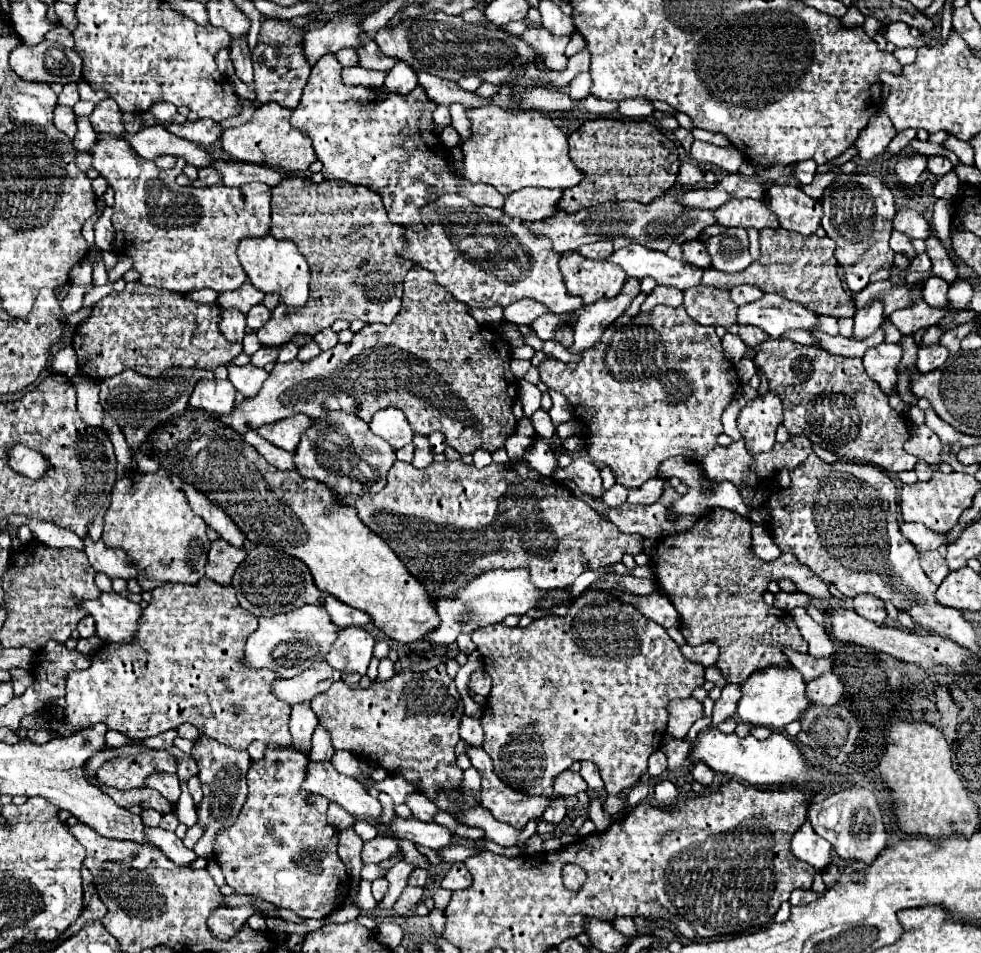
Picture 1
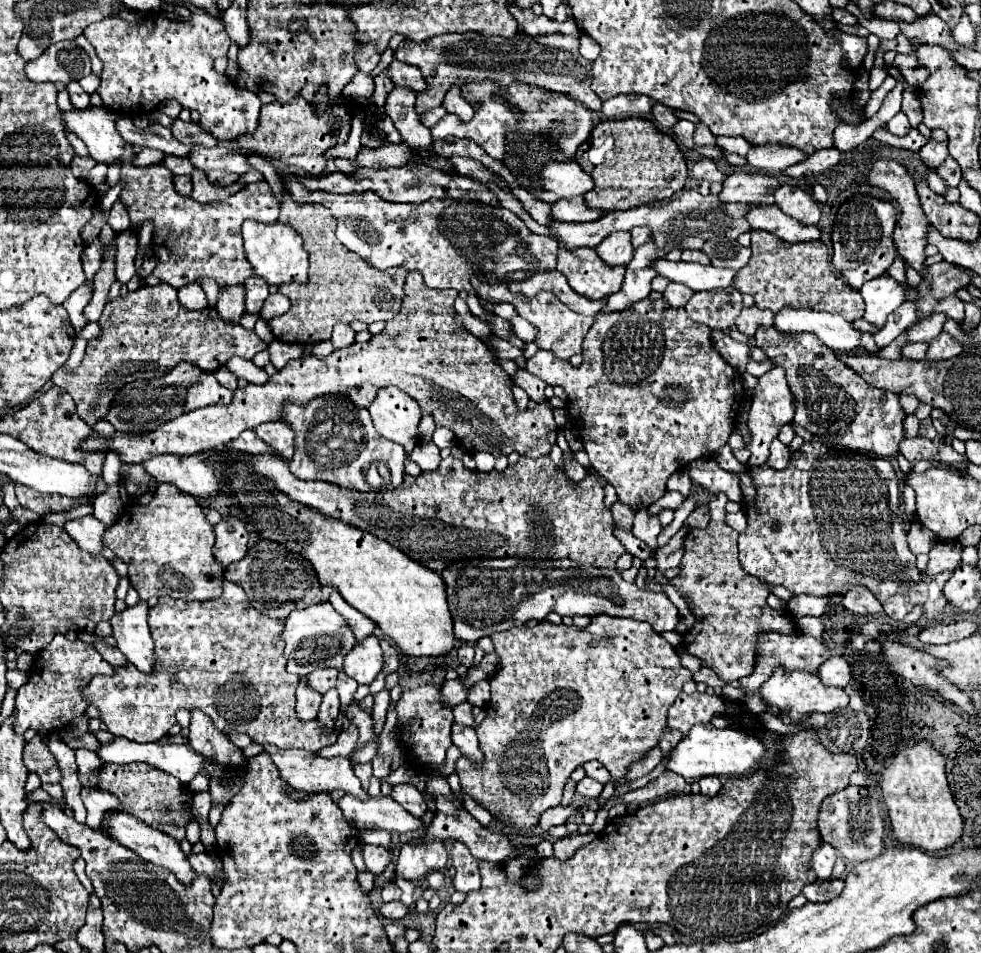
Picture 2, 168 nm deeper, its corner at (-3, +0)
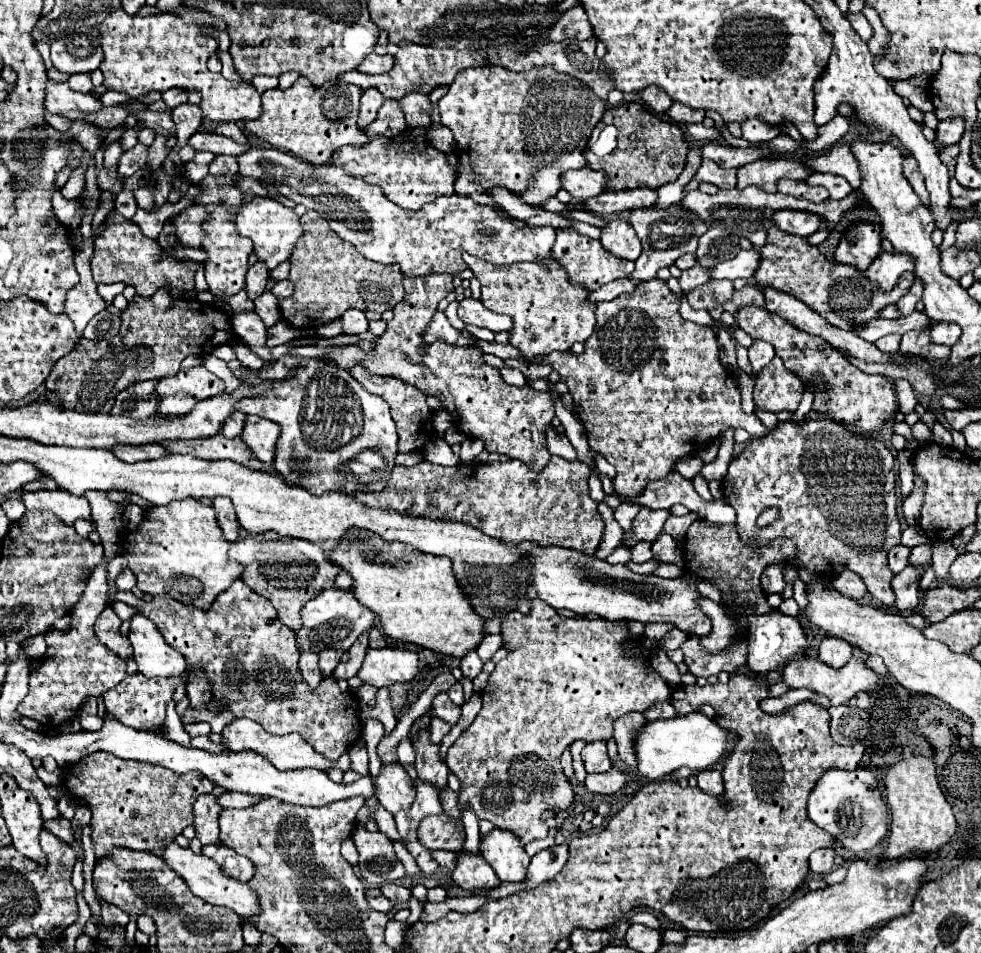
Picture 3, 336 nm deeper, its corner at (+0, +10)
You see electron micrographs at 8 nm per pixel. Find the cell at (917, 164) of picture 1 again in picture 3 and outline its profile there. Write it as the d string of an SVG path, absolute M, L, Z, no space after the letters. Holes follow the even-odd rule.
M955 118L955 120L941 120L939 128L937 128L937 136L943 140L945 146L949 144L957 144L963 136L965 128L963 128L963 120Z

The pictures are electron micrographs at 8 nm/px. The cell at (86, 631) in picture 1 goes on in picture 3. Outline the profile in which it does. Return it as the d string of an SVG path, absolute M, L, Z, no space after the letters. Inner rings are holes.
M107 606L95 622L95 634L99 642L103 642L111 652L115 652L115 656L119 656L121 660L129 660L133 658L131 642L127 640L127 636L119 632L119 626L121 626L121 618L115 614L111 606Z

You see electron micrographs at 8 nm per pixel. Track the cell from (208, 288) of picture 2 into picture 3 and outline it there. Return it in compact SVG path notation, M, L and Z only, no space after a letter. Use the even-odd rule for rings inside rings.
M109 216L107 222L109 226L105 228L105 232L95 238L95 252L91 256L91 272L97 285L123 282L132 285L143 298L151 298L159 288L167 288L167 292L171 292L171 296L175 298L183 298L187 292L195 290L193 276L201 266L199 262L175 260L167 256L155 240L143 236L139 226L127 220Z

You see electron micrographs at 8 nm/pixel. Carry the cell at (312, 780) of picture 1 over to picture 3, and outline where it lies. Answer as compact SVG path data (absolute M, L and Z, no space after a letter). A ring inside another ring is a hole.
M233 720L231 724L225 726L225 730L221 732L223 736L223 744L233 750L233 752L243 752L243 750L253 750L259 752L263 758L267 758L275 768L279 770L297 770L297 768L317 768L317 770L329 770L329 768L339 768L339 770L349 770L349 754L343 754L339 760L331 762L325 756L317 754L307 742L303 742L303 738L299 734L287 734L287 736L273 736L269 732L263 730L261 724L253 722L253 720Z

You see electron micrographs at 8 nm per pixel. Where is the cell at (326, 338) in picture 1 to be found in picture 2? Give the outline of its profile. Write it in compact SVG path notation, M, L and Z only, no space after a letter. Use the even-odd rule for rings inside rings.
M336 324L334 326L334 332L332 332L332 346L334 348L344 348L344 346L350 346L354 342L354 330L348 326L348 324Z

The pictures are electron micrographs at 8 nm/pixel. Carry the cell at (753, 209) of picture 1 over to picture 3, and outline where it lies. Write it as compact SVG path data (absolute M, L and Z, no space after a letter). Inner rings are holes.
M779 210L779 212L775 212L773 220L783 232L789 232L789 234L795 234L795 236L803 236L803 238L815 234L821 228L821 216L815 216L811 212Z

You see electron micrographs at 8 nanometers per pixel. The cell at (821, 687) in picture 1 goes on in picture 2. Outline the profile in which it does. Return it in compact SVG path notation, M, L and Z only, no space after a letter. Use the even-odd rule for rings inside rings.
M840 656L826 660L826 662L820 666L818 676L820 676L820 680L822 680L826 686L836 686L836 688L846 688L846 686L852 682L850 666L848 666L848 662L842 660Z

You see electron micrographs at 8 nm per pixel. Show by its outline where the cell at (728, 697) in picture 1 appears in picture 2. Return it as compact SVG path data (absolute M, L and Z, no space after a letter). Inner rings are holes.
M766 632L766 634L760 634L758 638L758 648L756 648L756 670L746 676L746 678L740 678L740 686L742 686L742 692L744 694L752 694L756 692L772 674L772 670L776 666L782 666L786 670L806 670L810 674L816 674L818 668L822 666L824 660L828 660L832 656L832 650L824 648L822 642L818 642L816 638L810 638L810 636L782 636L782 634L776 634L776 632Z

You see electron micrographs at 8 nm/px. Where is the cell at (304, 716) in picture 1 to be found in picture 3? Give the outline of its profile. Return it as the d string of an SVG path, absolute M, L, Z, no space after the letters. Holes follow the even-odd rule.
M301 652L301 674L309 686L317 686L323 680L323 674L319 672L319 654L317 652Z

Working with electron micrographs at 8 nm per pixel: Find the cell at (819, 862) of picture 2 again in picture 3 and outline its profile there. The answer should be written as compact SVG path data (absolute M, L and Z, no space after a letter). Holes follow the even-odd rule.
M821 848L821 850L815 850L811 856L809 856L809 868L815 872L815 874L829 874L833 870L833 858L835 858L835 852L831 848Z

